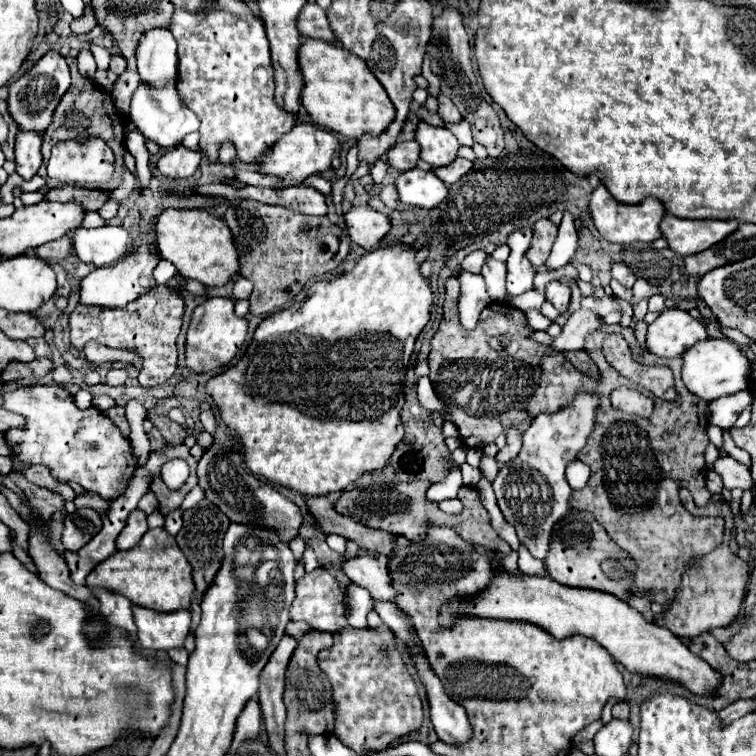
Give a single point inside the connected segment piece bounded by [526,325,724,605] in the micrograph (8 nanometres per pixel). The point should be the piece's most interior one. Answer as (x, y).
(633, 491)

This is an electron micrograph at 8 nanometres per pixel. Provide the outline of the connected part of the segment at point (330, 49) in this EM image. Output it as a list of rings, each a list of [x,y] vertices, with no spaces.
[[[304,39],[298,49],[298,65],[304,79],[300,101],[316,125],[336,131],[348,139],[362,133],[382,133],[394,119],[394,105],[360,57],[320,39]]]

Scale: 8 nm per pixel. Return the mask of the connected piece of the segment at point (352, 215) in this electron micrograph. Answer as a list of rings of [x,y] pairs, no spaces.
[[[368,205],[350,207],[350,211],[344,213],[344,221],[350,239],[364,249],[374,249],[378,241],[390,231],[388,217],[370,209]]]

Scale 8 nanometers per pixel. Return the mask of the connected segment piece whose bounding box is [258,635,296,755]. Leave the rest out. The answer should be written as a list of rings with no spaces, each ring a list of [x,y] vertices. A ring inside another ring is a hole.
[[[284,635],[260,675],[258,701],[260,701],[262,719],[264,719],[266,733],[268,733],[268,747],[278,755],[286,753],[284,749],[286,707],[282,703],[282,693],[284,693],[286,665],[294,649],[296,649],[296,639],[290,635]]]

